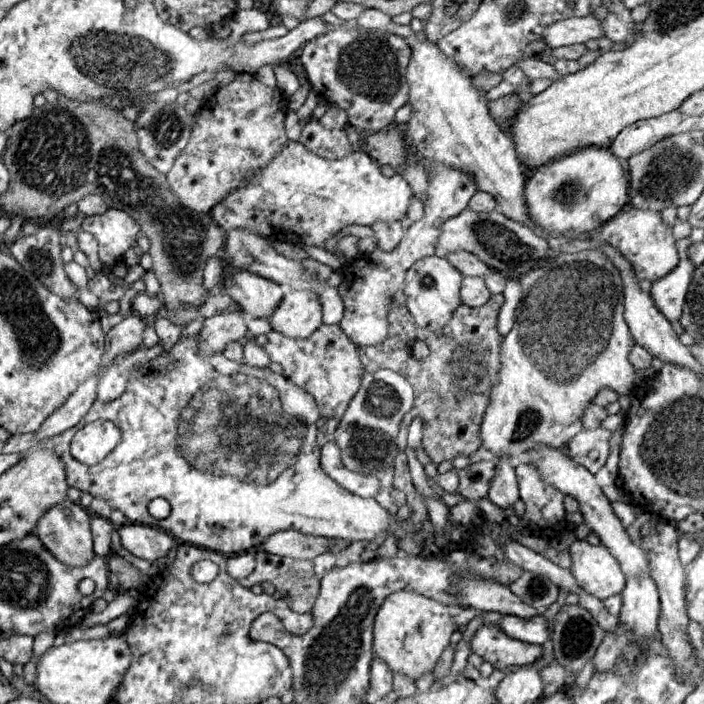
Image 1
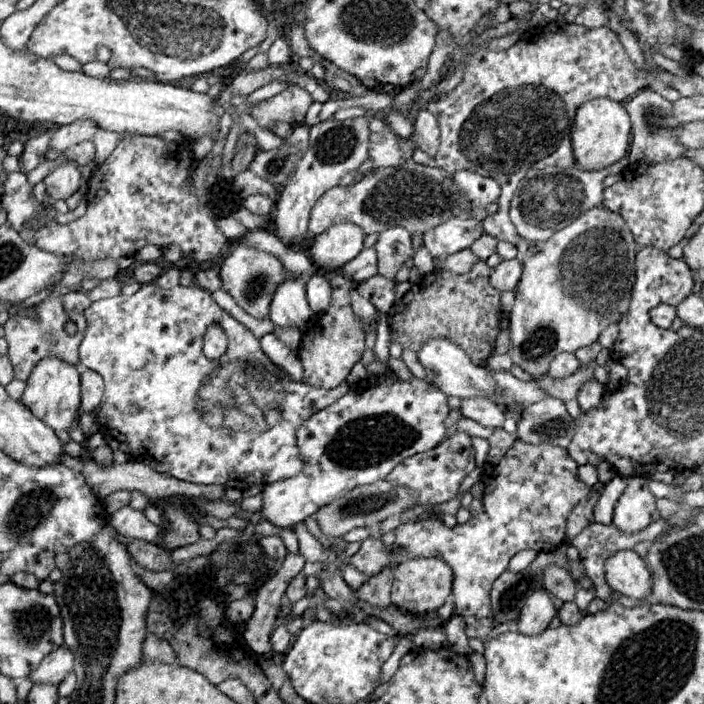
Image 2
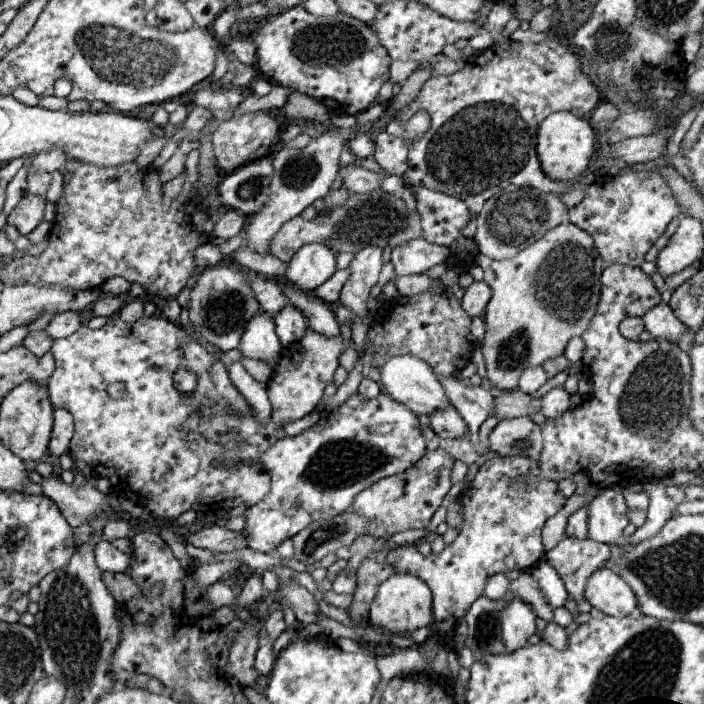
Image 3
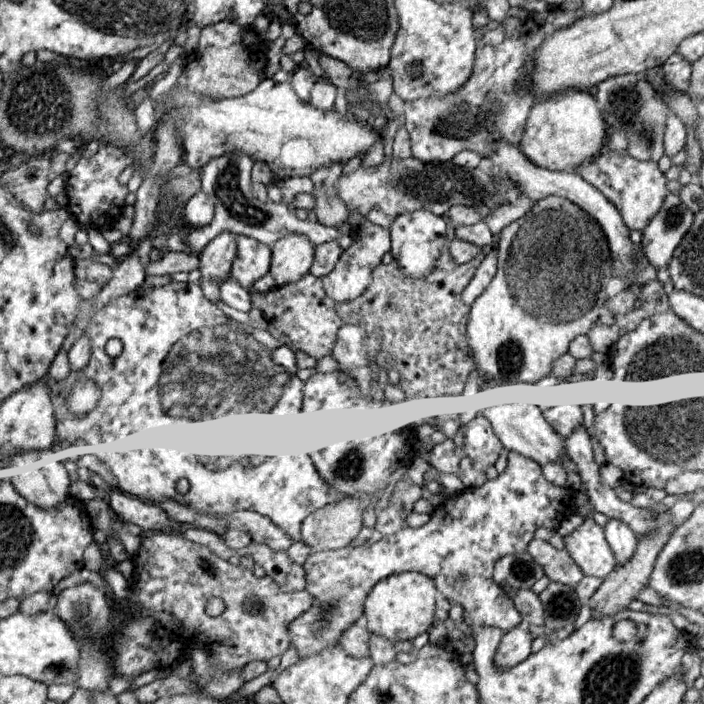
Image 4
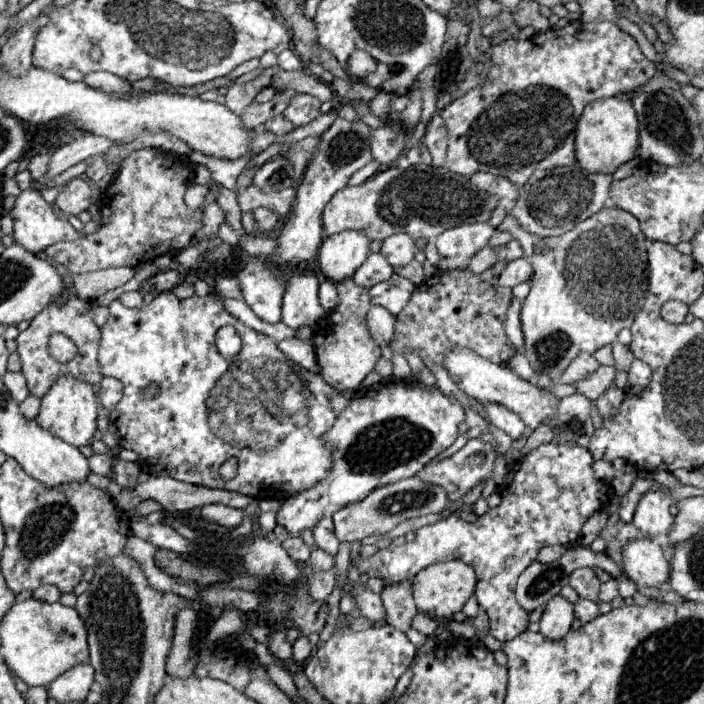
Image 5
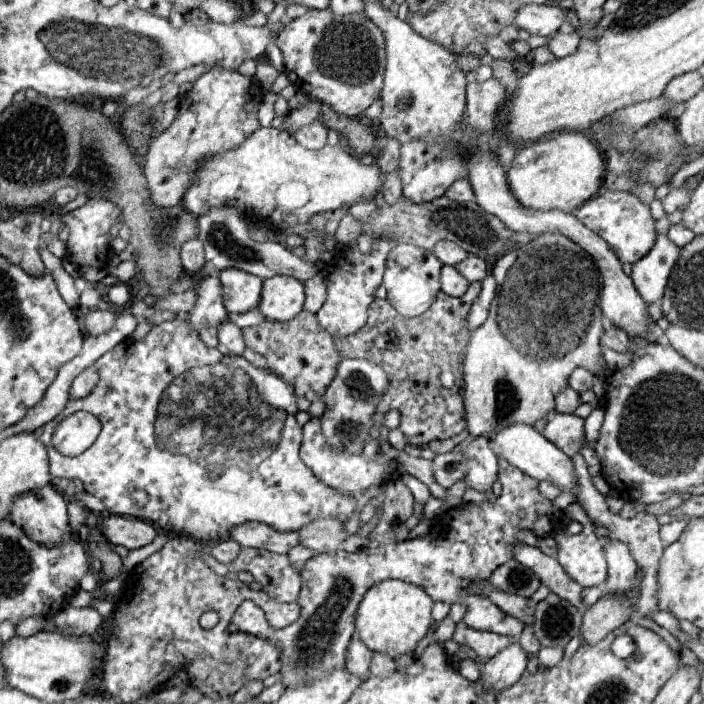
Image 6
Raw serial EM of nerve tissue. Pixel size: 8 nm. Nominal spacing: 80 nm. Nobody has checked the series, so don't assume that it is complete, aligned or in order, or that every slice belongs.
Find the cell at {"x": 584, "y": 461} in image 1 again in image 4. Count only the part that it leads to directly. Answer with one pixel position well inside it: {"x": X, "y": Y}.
{"x": 565, "y": 417}

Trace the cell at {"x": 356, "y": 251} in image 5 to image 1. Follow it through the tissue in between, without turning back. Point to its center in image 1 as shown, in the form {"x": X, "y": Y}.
{"x": 299, "y": 315}

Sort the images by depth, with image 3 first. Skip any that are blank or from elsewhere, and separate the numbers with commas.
3, 2, 5, 4, 6, 1

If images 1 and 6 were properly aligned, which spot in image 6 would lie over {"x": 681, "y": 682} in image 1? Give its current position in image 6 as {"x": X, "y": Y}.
{"x": 664, "y": 667}

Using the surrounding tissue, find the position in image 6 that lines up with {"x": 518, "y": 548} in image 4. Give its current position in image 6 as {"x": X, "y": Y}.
{"x": 512, "y": 561}

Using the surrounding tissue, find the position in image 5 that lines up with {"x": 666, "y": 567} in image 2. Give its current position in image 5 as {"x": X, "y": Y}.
{"x": 687, "y": 561}

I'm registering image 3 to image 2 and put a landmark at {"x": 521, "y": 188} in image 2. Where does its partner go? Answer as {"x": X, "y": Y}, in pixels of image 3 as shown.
{"x": 485, "y": 207}

